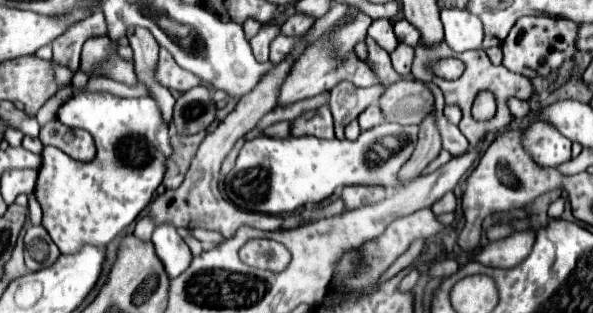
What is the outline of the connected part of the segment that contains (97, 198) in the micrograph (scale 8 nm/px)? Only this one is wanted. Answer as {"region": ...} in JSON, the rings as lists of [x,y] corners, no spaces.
{"region":[[[82,93],[60,107],[58,119],[68,127],[86,129],[96,143],[96,157],[90,163],[80,163],[56,147],[42,149],[42,167],[38,171],[34,197],[42,207],[44,229],[58,245],[60,253],[70,255],[84,245],[108,245],[138,217],[138,213],[150,203],[154,191],[162,183],[164,161],[172,153],[172,147],[168,139],[168,125],[164,123],[160,109],[150,97],[122,99],[110,93]]]}

